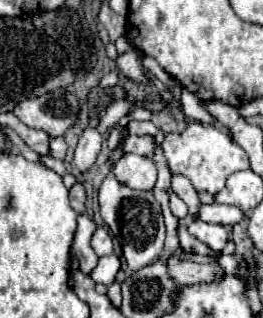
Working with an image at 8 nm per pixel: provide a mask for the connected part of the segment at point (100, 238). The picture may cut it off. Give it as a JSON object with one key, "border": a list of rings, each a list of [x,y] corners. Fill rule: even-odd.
{"border":[[[97,227],[97,231],[93,233],[93,239],[91,239],[91,247],[95,249],[95,253],[97,253],[99,257],[103,257],[103,255],[111,255],[111,253],[113,253],[111,235],[107,233],[105,227]]]}

